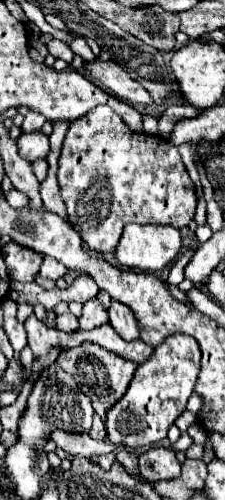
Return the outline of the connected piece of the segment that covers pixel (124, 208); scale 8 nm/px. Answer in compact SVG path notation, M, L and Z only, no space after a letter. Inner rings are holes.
M99 105L71 123L63 141L57 179L61 197L69 211L69 223L77 229L77 233L81 233L81 239L89 245L89 249L99 253L115 251L127 223L161 223L183 229L193 221L197 209L197 193L177 147L159 135L133 133L107 105Z

